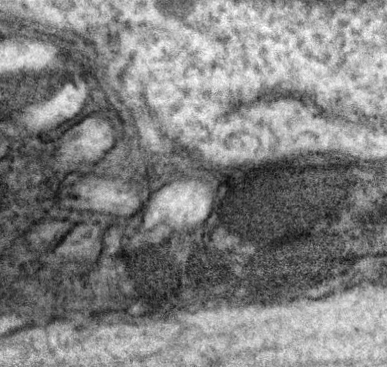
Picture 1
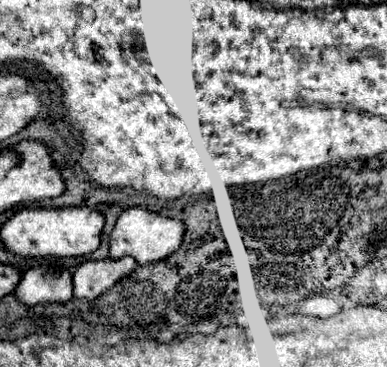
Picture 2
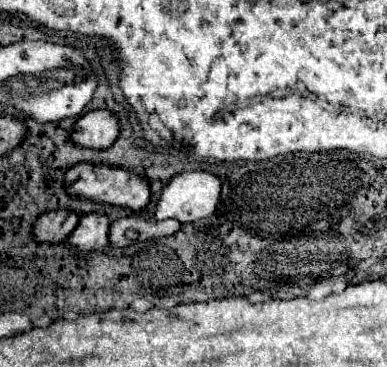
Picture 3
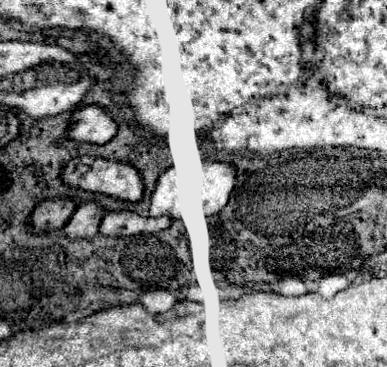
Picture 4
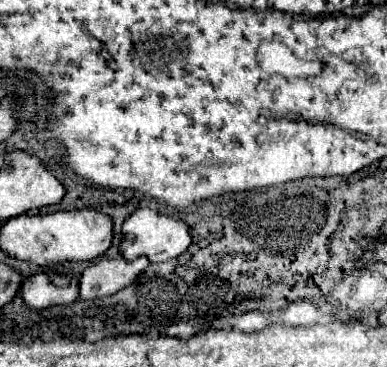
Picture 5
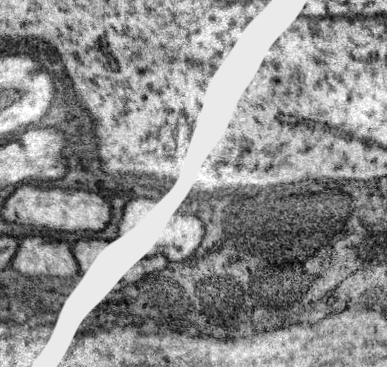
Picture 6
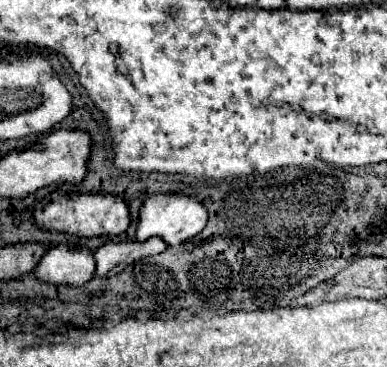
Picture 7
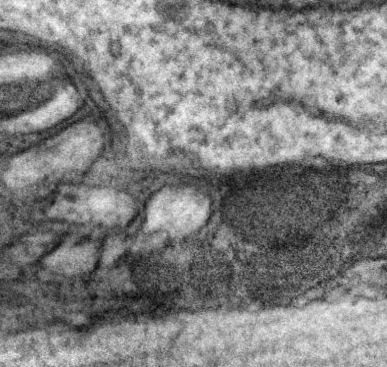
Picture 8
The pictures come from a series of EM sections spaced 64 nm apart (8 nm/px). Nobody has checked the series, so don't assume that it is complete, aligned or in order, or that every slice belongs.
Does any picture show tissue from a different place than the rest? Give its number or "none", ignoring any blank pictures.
none

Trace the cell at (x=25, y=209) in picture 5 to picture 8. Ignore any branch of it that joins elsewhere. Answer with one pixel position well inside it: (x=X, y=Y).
(x=74, y=149)

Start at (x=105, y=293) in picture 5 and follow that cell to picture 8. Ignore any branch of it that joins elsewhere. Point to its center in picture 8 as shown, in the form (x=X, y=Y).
(x=115, y=247)

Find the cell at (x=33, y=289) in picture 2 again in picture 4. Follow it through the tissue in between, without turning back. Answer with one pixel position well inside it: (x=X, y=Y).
(x=84, y=225)

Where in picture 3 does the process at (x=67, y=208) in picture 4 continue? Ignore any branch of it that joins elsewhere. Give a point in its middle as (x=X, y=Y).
(x=54, y=227)

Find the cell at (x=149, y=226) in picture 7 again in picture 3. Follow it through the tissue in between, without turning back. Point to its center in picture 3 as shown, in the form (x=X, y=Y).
(x=192, y=196)

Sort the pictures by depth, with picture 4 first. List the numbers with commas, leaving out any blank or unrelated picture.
4, 3, 1, 8, 7, 6, 2, 5

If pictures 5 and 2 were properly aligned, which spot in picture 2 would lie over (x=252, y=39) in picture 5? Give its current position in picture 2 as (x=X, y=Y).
(x=273, y=37)

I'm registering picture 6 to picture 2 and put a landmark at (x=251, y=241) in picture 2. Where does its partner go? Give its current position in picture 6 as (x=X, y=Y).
(x=245, y=252)

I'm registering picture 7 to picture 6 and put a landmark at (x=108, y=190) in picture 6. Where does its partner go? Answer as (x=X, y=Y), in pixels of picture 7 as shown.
(x=119, y=197)

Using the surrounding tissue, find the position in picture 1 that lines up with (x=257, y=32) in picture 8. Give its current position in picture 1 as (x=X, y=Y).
(x=260, y=28)

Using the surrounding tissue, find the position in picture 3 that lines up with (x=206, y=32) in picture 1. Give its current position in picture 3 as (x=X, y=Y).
(x=203, y=37)

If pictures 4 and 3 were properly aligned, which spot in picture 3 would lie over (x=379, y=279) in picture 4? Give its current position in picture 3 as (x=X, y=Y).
(x=374, y=280)

